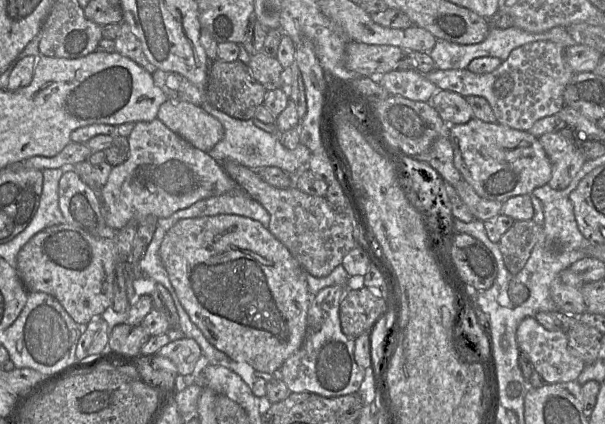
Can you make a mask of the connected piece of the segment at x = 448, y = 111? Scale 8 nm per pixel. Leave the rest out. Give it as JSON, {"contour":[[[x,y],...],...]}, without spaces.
{"contour":[[[437,90],[430,104],[448,125],[466,124],[473,118],[473,111],[465,97],[447,90]]]}

